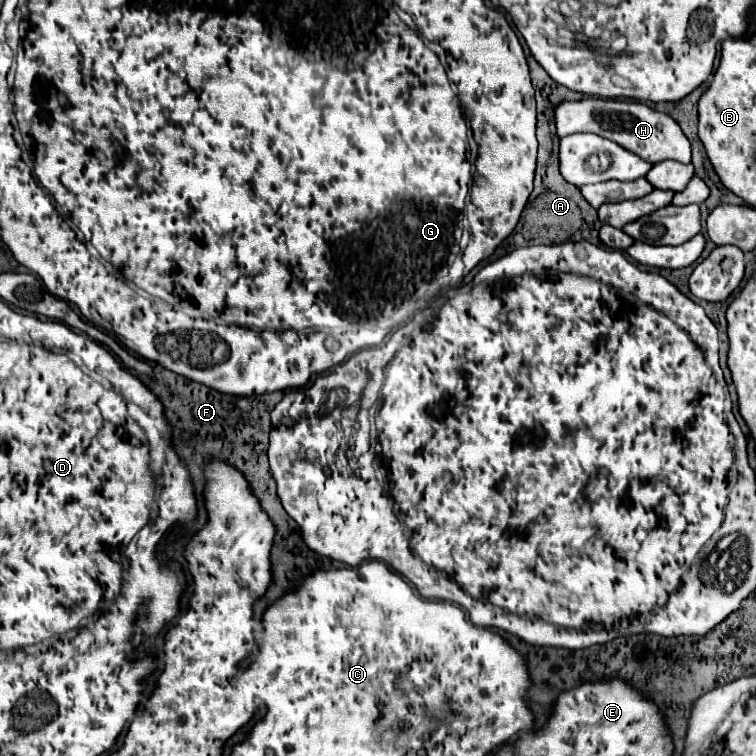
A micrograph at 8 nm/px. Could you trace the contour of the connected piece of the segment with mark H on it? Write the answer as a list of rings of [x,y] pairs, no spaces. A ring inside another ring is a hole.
[[[584,97],[580,101],[562,101],[554,111],[554,121],[558,137],[566,137],[572,133],[596,133],[636,153],[638,157],[642,157],[652,165],[666,159],[690,163],[690,141],[684,137],[680,125],[670,115],[658,113],[638,101],[598,99],[598,97]]]

